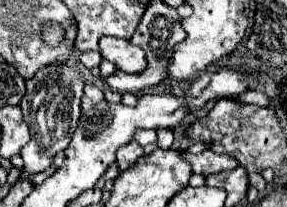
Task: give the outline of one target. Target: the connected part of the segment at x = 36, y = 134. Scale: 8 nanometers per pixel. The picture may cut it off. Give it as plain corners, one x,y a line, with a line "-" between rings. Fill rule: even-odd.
58,63
58,67
46,67
38,71
38,75
26,79
26,95
22,97
20,107
32,137
20,151
20,157
24,159
20,179
28,181
28,175
46,171
52,165
54,155
68,147
72,131
76,129
76,123
80,119
82,89
84,89
82,73
76,67
70,67
68,63

